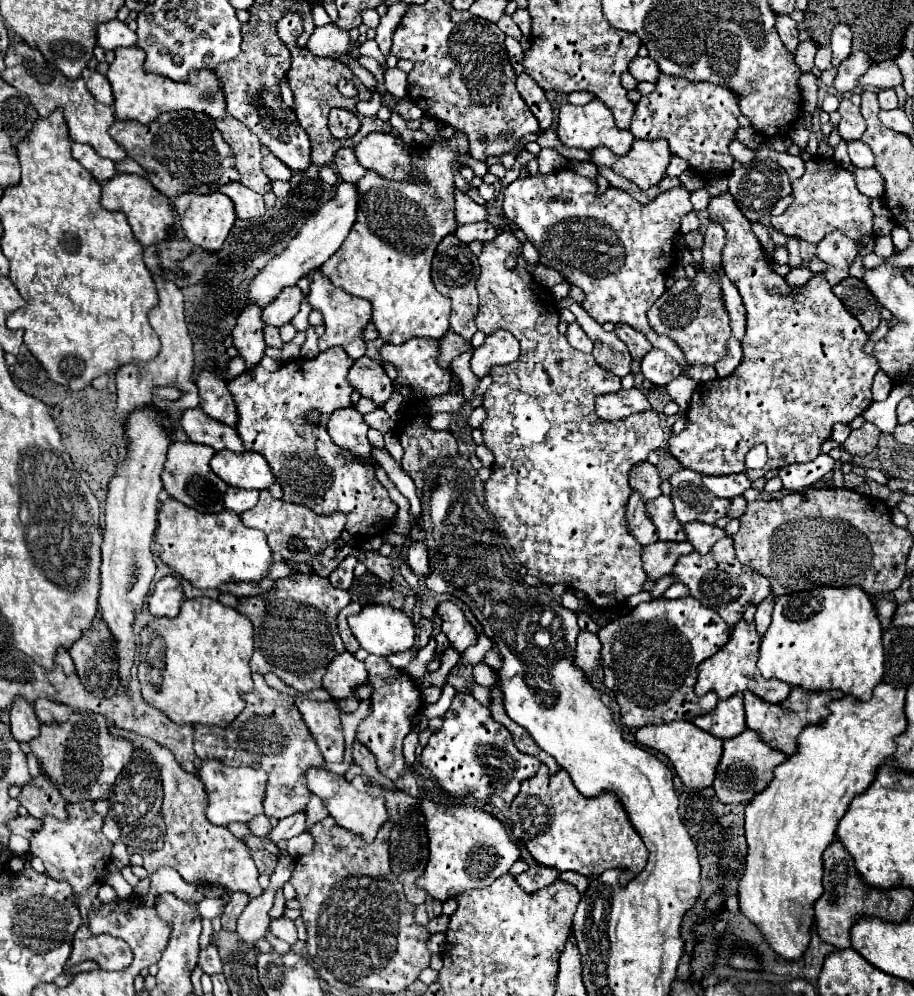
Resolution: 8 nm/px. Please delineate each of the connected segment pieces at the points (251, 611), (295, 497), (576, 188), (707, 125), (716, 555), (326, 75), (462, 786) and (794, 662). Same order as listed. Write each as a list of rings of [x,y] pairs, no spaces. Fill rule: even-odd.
[[[296,574],[292,578],[276,580],[274,590],[262,596],[240,598],[238,610],[244,616],[248,616],[254,624],[254,654],[250,658],[252,672],[258,674],[274,672],[278,678],[282,678],[288,686],[292,686],[298,692],[310,692],[314,688],[320,688],[328,664],[334,660],[334,656],[344,652],[344,644],[340,640],[336,626],[336,616],[348,602],[350,602],[350,594],[346,590],[334,588],[328,578],[316,574]]]
[[[334,346],[334,348],[328,348],[326,352],[320,352],[312,360],[302,360],[302,358],[288,360],[276,372],[268,372],[262,366],[256,366],[252,374],[240,374],[238,378],[230,380],[228,390],[234,396],[234,402],[238,408],[236,432],[244,440],[246,450],[258,452],[268,460],[276,480],[284,490],[282,500],[304,504],[318,514],[344,512],[348,518],[346,530],[350,534],[370,536],[374,532],[374,524],[376,524],[376,534],[382,534],[384,530],[388,530],[398,508],[390,500],[386,488],[378,482],[376,466],[336,446],[326,432],[326,420],[330,418],[330,414],[338,408],[352,406],[352,400],[350,400],[352,386],[346,380],[350,366],[352,366],[352,360],[348,358],[348,354],[340,346]],[[306,412],[320,412],[320,422],[318,424],[308,422]]]
[[[564,168],[550,174],[536,174],[526,178],[516,178],[504,190],[504,214],[510,222],[514,222],[536,246],[540,252],[540,262],[558,270],[570,284],[584,290],[586,300],[582,302],[584,310],[600,324],[604,322],[622,322],[632,328],[644,332],[654,348],[664,350],[672,356],[680,366],[688,366],[680,348],[668,340],[664,344],[664,336],[656,334],[646,318],[646,310],[664,294],[664,278],[668,268],[674,264],[674,234],[680,230],[680,220],[684,214],[692,210],[690,192],[684,186],[676,186],[656,196],[650,204],[640,204],[630,194],[620,188],[608,188],[602,196],[596,194],[596,184],[590,178],[578,176],[576,172]]]
[[[660,74],[656,82],[656,90],[640,98],[640,102],[636,104],[630,132],[638,140],[658,140],[658,138],[668,140],[672,156],[680,156],[682,160],[686,160],[690,170],[698,172],[704,180],[710,182],[710,180],[728,176],[732,172],[734,158],[728,152],[728,144],[730,140],[734,140],[734,132],[738,128],[738,116],[740,116],[740,108],[738,108],[736,96],[728,88],[716,86],[710,82],[688,82],[686,78]]]
[[[732,538],[718,540],[712,546],[712,552],[708,552],[706,556],[698,552],[680,556],[680,560],[676,562],[672,570],[672,576],[676,576],[678,582],[684,582],[690,588],[690,596],[700,600],[700,604],[704,604],[706,608],[712,608],[714,612],[718,612],[730,626],[734,626],[742,618],[744,610],[750,604],[758,604],[764,598],[772,596],[772,588],[768,580],[762,574],[752,572],[748,566],[738,562],[734,554]]]
[[[286,12],[286,16],[282,16],[282,18],[278,20],[278,36],[280,36],[280,40],[288,46],[290,54],[292,54],[292,66],[290,66],[290,72],[288,72],[286,80],[288,80],[290,90],[294,92],[294,112],[296,112],[296,118],[298,118],[298,122],[302,124],[302,128],[306,130],[306,134],[310,136],[310,142],[312,142],[312,156],[310,156],[310,158],[312,158],[312,164],[316,164],[316,166],[326,166],[326,164],[332,164],[334,154],[336,154],[338,148],[344,148],[344,146],[354,148],[366,134],[370,134],[370,132],[392,132],[392,126],[390,126],[390,122],[384,122],[384,120],[380,120],[378,116],[362,116],[362,114],[356,110],[356,104],[358,104],[360,100],[366,100],[366,102],[370,100],[370,92],[368,92],[368,88],[354,76],[354,72],[352,72],[346,64],[342,64],[342,62],[338,62],[338,60],[318,58],[318,56],[314,56],[310,50],[302,50],[302,48],[296,44],[298,36],[300,36],[300,24],[302,24],[302,16],[296,16],[296,14],[298,14],[298,12]],[[342,78],[350,80],[350,82],[356,86],[358,94],[356,94],[354,98],[346,98],[346,96],[340,94],[338,82],[340,82]],[[334,108],[350,110],[350,112],[360,120],[360,130],[358,130],[356,136],[352,136],[352,138],[348,138],[348,140],[338,140],[338,138],[334,138],[334,136],[330,134],[330,130],[328,130],[328,114],[330,114],[330,110],[334,110]]]
[[[456,694],[444,714],[444,726],[434,732],[420,754],[420,762],[432,772],[442,790],[450,796],[472,796],[484,800],[498,794],[510,802],[520,792],[524,778],[536,776],[540,760],[518,752],[510,732],[492,720],[492,714],[470,694]]]
[[[818,586],[780,596],[772,612],[772,624],[760,644],[758,670],[764,678],[778,678],[790,686],[802,686],[806,690],[842,690],[858,700],[870,700],[876,684],[880,684],[884,676],[882,624],[876,620],[872,598],[862,588],[832,586]]]

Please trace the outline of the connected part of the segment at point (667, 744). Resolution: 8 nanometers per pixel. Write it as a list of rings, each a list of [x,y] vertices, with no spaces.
[[[678,720],[666,724],[648,724],[636,732],[636,740],[644,746],[650,746],[670,758],[676,768],[676,774],[688,788],[708,788],[714,782],[716,766],[722,756],[722,740],[718,736],[710,736],[708,732],[696,728],[692,722]]]

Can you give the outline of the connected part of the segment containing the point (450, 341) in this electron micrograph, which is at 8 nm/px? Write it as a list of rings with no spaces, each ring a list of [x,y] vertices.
[[[448,330],[442,338],[440,338],[440,366],[442,368],[450,368],[452,360],[458,358],[462,352],[466,352],[468,348],[472,348],[462,336],[456,336],[456,332]]]

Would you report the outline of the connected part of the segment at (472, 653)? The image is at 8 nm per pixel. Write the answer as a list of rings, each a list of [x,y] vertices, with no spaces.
[[[480,634],[480,636],[478,636],[478,642],[462,654],[462,656],[464,656],[464,662],[468,662],[468,664],[478,664],[488,650],[492,650],[492,640],[488,640],[486,634]]]

